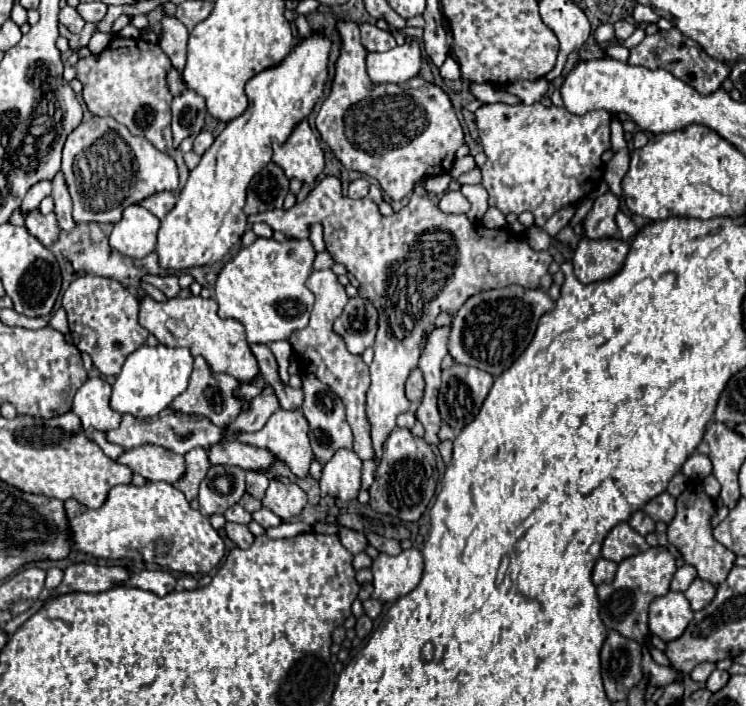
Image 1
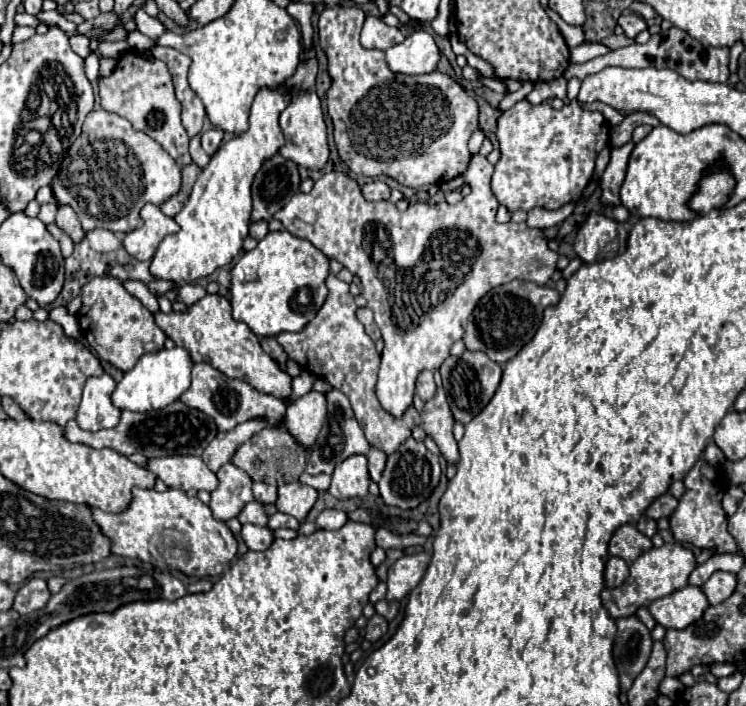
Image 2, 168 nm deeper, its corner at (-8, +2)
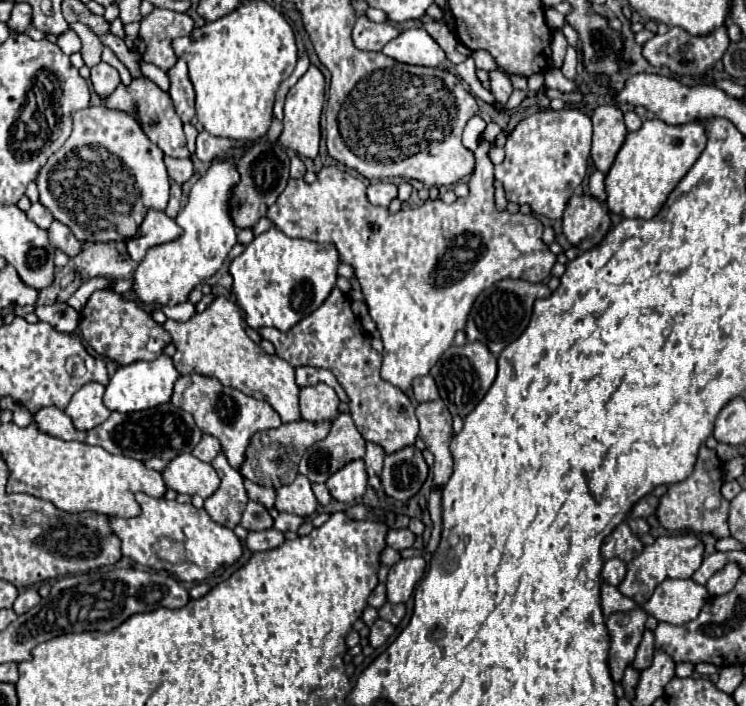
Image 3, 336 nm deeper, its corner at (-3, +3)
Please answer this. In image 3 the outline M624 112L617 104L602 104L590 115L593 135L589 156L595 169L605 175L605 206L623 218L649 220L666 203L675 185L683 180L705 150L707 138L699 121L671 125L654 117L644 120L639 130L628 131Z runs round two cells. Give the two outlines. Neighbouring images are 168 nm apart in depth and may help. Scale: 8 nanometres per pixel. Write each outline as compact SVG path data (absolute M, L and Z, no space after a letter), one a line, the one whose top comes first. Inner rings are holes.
M602 104L590 115L593 135L589 156L595 169L604 175L610 171L619 148L624 144L628 129L624 122L624 112L617 104Z
M654 117L651 120L644 120L639 130L628 131L624 144L619 148L618 155L610 165L610 171L605 174L605 206L609 213L620 214L624 219L649 220L656 216L659 208L662 208L666 203L670 192L674 190L675 185L683 180L688 170L692 168L696 160L699 160L706 144L705 129L699 121L671 125Z

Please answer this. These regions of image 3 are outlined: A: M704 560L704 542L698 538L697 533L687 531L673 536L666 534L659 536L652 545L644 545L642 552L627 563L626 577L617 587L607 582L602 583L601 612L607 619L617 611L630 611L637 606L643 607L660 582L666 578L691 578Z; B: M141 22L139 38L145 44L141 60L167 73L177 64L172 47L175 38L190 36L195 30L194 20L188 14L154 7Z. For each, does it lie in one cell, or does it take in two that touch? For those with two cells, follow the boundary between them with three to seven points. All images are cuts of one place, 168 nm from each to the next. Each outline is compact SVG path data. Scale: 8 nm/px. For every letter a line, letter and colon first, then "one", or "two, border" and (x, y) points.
A: two, border (617, 587), (627, 596), (637, 605)
B: one

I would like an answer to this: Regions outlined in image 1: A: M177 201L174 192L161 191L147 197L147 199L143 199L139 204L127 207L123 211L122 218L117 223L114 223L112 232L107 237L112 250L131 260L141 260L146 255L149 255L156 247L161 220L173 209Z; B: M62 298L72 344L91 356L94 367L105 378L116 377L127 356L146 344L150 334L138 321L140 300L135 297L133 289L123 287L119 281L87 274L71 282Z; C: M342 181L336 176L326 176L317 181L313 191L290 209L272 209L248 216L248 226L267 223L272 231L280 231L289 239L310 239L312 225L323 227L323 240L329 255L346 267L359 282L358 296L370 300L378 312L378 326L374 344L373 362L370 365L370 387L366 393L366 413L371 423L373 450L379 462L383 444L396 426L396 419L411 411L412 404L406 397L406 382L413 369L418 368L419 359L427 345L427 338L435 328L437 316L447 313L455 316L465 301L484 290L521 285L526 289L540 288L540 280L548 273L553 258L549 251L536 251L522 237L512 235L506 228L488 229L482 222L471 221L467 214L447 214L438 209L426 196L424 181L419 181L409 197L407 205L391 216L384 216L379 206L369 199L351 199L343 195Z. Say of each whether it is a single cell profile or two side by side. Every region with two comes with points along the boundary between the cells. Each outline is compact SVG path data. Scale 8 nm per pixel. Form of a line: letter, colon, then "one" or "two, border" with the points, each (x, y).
A: two, border (137, 204), (150, 210), (160, 220)
B: one
C: one

